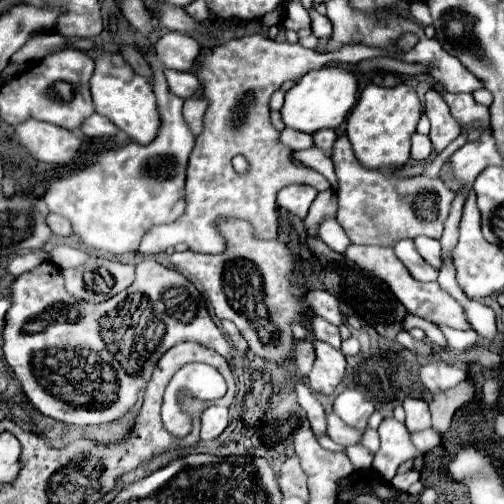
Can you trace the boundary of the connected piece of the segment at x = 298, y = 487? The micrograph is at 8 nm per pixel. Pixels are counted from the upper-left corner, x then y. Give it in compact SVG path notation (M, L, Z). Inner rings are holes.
M291 456L283 462L283 466L279 470L279 486L281 486L283 498L289 498L289 496L299 496L303 500L309 498L309 494L307 494L307 476L301 470L295 456Z

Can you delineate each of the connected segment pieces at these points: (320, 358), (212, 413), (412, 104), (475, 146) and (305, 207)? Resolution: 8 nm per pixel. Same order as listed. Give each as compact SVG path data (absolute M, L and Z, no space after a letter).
M315 340L315 352L317 352L317 360L313 372L309 374L309 386L313 392L329 396L343 380L345 356L341 350L335 350L329 344L319 340Z
M209 406L205 412L201 412L200 436L205 436L207 440L213 440L227 428L227 424L229 424L227 408Z
M369 84L347 120L347 136L361 166L375 170L405 166L411 150L411 134L415 132L419 118L421 102L411 86L399 84L395 88L381 88Z
M491 128L481 132L479 140L467 142L463 148L459 148L451 156L451 164L455 170L455 176L461 180L461 184L467 188L473 184L477 174L481 174L487 166L501 166L503 156L499 154L495 146L495 138L491 134Z
M289 184L289 186L279 190L277 204L281 208L289 210L291 214L299 216L299 218L305 218L307 212L309 212L311 202L315 200L315 196L317 196L317 190L313 186L307 186L307 184Z

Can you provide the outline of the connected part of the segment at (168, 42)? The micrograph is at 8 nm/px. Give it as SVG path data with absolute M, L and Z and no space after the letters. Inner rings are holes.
M167 32L159 38L159 42L155 44L155 50L159 60L167 68L179 70L179 72L191 72L195 66L195 60L199 58L201 46L195 38L187 34Z

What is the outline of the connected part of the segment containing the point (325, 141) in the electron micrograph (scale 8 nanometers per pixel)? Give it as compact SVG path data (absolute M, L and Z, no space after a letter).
M331 128L313 132L313 142L315 142L315 146L323 148L327 154L331 154L331 146L333 146L335 138L337 138L337 134L335 134L335 130L331 130Z

